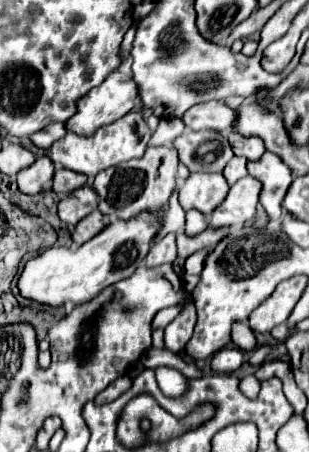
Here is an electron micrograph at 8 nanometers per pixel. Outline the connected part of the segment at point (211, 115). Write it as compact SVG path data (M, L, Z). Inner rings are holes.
M210 100L210 102L202 102L194 108L190 108L190 112L186 112L186 116L182 120L190 130L230 132L230 130L234 130L236 116L238 116L238 112L234 112L226 102Z

